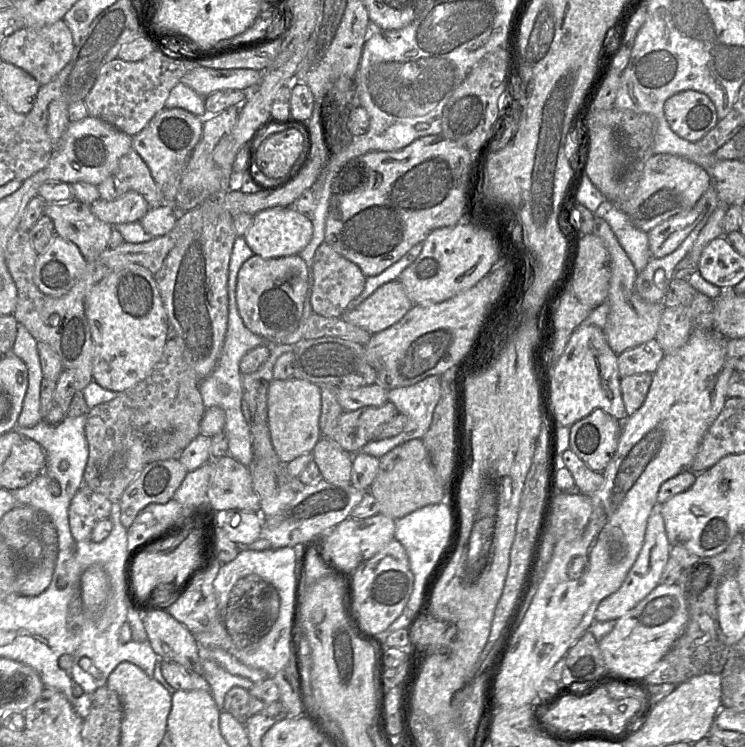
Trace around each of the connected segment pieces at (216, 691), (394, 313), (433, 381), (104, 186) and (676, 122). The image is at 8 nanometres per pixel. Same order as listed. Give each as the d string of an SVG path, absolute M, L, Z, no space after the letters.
M209 655L207 661L201 661L201 675L209 684L210 693L219 711L224 711L224 696L229 689L239 686L249 690L254 685L248 678L227 672L223 667L214 663Z
M397 279L380 286L359 305L346 310L341 318L373 335L399 322L413 306Z
M429 376L424 380L406 387L398 387L388 391L388 401L392 402L400 414L407 418L403 431L390 438L372 440L364 445L359 452L380 458L395 447L412 439L422 439L428 431L433 418L434 410L442 396L441 377Z
M130 149L120 158L113 174L97 187L100 198L106 201L115 200L127 191L135 191L145 198L150 209L165 204L161 187L134 149Z
M685 90L669 97L664 113L671 129L690 142L701 140L718 122L717 110L704 93Z

